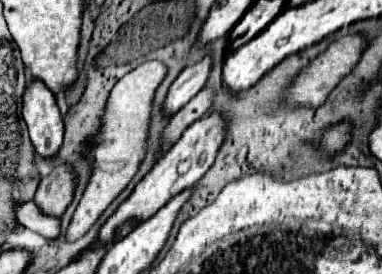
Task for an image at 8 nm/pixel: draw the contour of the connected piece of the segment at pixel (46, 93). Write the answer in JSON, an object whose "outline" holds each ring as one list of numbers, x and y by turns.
{"outline":[[30,78,24,88,22,116,36,152,44,158,54,156,62,144,64,122,56,106,56,96,46,84,40,84,38,78]]}

